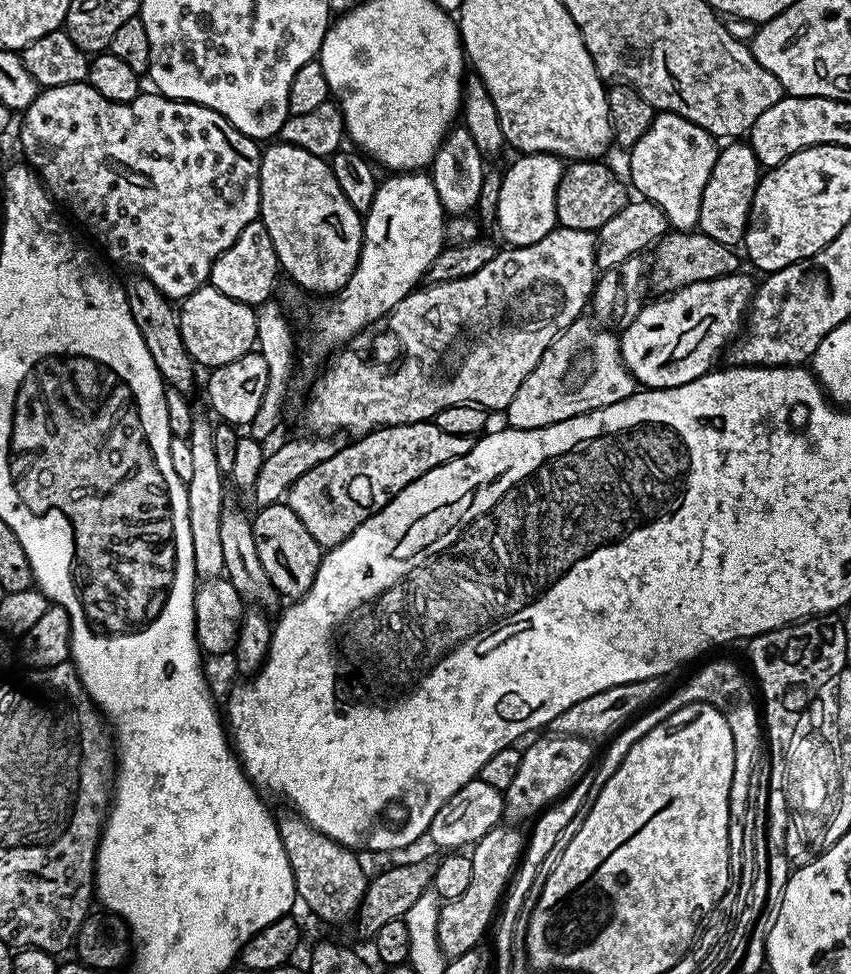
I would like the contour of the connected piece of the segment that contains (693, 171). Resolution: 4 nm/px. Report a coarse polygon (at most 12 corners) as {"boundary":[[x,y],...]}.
{"boundary":[[656,112],[627,153],[669,229],[700,223],[717,137]]}

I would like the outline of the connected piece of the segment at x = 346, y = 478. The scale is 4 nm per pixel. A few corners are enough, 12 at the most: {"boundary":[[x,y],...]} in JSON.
{"boundary":[[375,428],[306,470],[286,502],[327,550],[473,437]]}

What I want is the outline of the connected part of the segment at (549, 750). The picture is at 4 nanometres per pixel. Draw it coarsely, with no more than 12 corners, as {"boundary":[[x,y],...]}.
{"boundary":[[544,734],[503,792],[509,821],[540,816],[589,771],[593,741]]}

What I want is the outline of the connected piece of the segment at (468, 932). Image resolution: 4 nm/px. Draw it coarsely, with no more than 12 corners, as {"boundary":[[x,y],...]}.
{"boundary":[[519,827],[471,845],[470,887],[441,903],[445,957],[493,927],[525,853]]}

